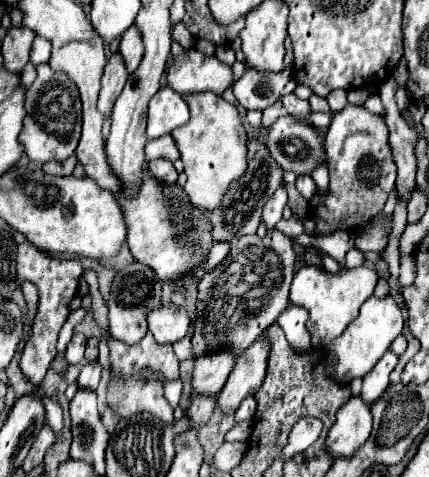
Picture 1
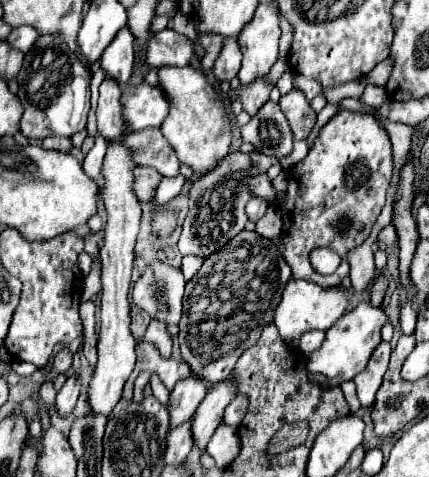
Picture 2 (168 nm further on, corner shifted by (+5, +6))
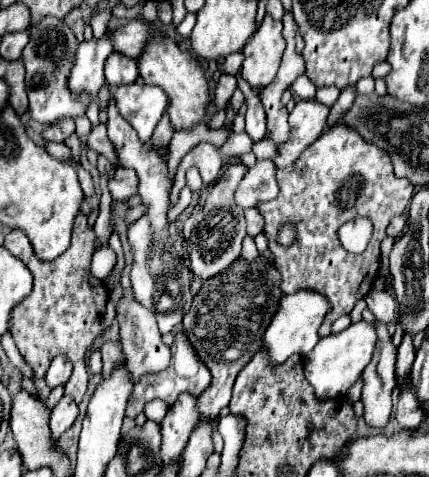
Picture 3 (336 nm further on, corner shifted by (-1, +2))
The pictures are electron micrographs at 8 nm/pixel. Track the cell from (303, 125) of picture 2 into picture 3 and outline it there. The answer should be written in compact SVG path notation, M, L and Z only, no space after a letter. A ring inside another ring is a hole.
M302 100L294 106L294 110L290 112L290 128L292 128L290 140L288 140L288 146L280 146L280 150L278 150L280 156L274 160L276 168L290 168L296 162L296 158L302 154L302 150L320 138L320 134L326 128L326 116L328 116L328 108L320 106L320 102L316 102L316 100Z

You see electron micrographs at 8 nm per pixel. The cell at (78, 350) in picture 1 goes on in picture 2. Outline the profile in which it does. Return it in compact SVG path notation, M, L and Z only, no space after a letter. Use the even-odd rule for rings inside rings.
M62 348L56 356L54 356L54 364L52 364L52 372L54 374L62 374L72 366L72 352L68 348Z

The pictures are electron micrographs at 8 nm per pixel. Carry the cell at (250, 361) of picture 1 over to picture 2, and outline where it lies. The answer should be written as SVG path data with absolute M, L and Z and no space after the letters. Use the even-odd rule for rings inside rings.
M226 380L218 382L208 390L206 398L202 400L202 404L198 406L198 410L192 418L192 438L200 450L206 448L214 430L222 422L224 408L232 402L234 396L236 396L236 388L234 388L232 380L230 382L226 382Z

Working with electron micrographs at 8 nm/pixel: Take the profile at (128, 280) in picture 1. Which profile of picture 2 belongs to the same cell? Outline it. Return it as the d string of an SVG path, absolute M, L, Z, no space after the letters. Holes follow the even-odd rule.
M132 306L130 318L132 318L132 336L136 338L136 342L142 342L142 334L146 332L146 326L150 324L152 318L144 310L140 310L138 306Z

